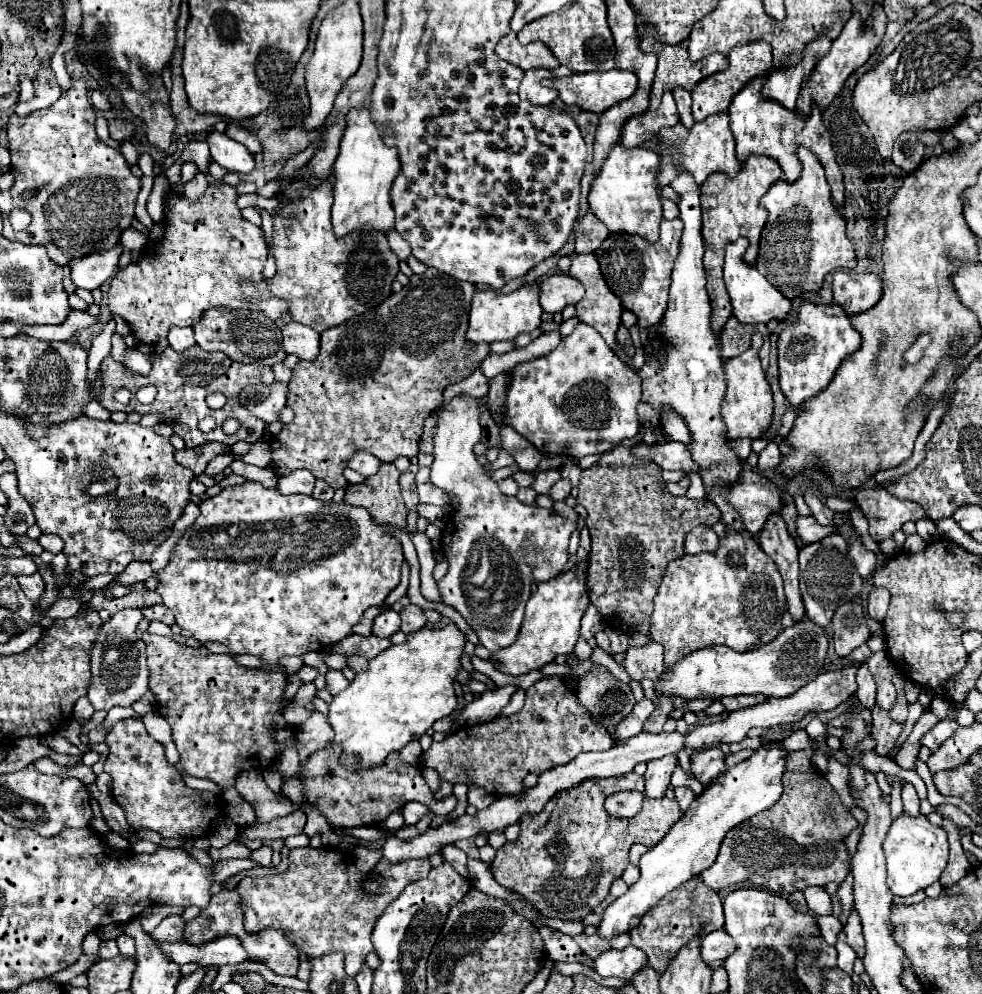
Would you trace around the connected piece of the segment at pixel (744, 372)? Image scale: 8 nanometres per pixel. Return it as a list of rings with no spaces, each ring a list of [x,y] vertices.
[[[755,333],[752,345],[746,352],[730,358],[724,362],[724,376],[726,376],[726,394],[720,406],[722,420],[726,424],[728,440],[736,438],[760,438],[762,432],[770,426],[772,420],[772,392],[766,382],[766,376],[760,368],[759,350],[763,344],[761,334]]]

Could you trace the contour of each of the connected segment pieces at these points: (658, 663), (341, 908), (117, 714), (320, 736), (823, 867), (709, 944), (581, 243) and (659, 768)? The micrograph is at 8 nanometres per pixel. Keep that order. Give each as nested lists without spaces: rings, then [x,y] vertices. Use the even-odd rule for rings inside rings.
[[[650,642],[648,646],[642,646],[642,648],[630,646],[624,652],[624,668],[632,680],[638,680],[638,682],[644,678],[658,680],[660,674],[664,672],[662,654],[664,650],[656,642]]]
[[[311,846],[292,848],[288,856],[290,866],[284,874],[242,878],[236,890],[244,902],[244,924],[248,932],[258,932],[268,926],[282,928],[298,950],[304,950],[310,958],[340,948],[346,956],[346,972],[356,976],[364,966],[366,954],[374,950],[370,934],[378,916],[396,900],[404,886],[428,876],[430,862],[428,858],[416,858],[390,864],[382,858],[370,873],[360,874],[350,854],[321,850]],[[368,879],[372,881],[372,890],[364,888]]]
[[[112,708],[112,710],[108,712],[108,716],[106,716],[106,718],[114,718],[114,722],[118,722],[118,720],[122,720],[122,718],[142,720],[142,716],[138,716],[132,708]]]
[[[314,710],[310,718],[296,728],[296,750],[300,754],[300,762],[304,762],[312,752],[328,746],[332,738],[334,730],[328,724],[326,716]]]
[[[812,748],[786,754],[786,772],[782,776],[784,792],[780,800],[766,812],[744,820],[744,824],[728,832],[716,862],[700,874],[706,886],[718,892],[738,886],[762,886],[774,894],[790,896],[794,890],[806,886],[844,882],[848,874],[844,838],[858,822],[844,808],[828,780],[812,766],[810,758]],[[828,808],[832,808],[834,816],[826,814]]]
[[[724,930],[710,932],[702,942],[702,960],[710,966],[720,964],[734,952],[734,942]]]
[[[588,212],[580,220],[578,230],[576,230],[576,236],[574,236],[574,240],[576,240],[576,252],[578,254],[594,252],[606,236],[608,236],[606,224],[598,216],[594,216],[592,212]]]
[[[676,754],[648,762],[648,770],[644,774],[644,778],[646,778],[646,792],[644,794],[648,798],[662,798],[664,796],[664,792],[670,786],[670,776],[672,776],[676,764],[678,764]]]

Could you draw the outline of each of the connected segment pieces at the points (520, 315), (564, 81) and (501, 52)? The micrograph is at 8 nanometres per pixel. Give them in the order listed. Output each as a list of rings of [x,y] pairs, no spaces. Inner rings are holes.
[[[526,284],[510,294],[498,294],[496,290],[478,290],[472,298],[470,310],[470,326],[466,338],[472,342],[498,342],[498,340],[514,340],[522,332],[532,332],[540,326],[542,308],[538,304],[536,284]]]
[[[618,68],[610,72],[576,72],[564,78],[552,78],[552,82],[564,104],[578,104],[582,110],[596,114],[630,98],[638,86],[636,74]]]
[[[516,32],[506,34],[498,44],[496,44],[496,54],[500,58],[504,58],[510,64],[520,66],[522,70],[530,70],[530,68],[548,68],[554,70],[556,66],[560,66],[556,62],[556,56],[552,56],[552,52],[548,52],[548,46],[540,40],[530,42],[530,44],[520,44],[516,38]]]

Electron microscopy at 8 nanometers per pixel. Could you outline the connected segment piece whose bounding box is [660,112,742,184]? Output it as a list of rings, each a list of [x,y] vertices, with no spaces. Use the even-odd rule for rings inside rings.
[[[728,112],[712,114],[702,122],[694,122],[692,128],[684,128],[684,124],[678,122],[672,128],[662,128],[660,136],[662,136],[664,142],[672,140],[672,144],[676,144],[684,152],[682,168],[686,168],[694,176],[696,184],[702,184],[708,178],[708,174],[716,172],[716,170],[722,170],[730,178],[734,178],[738,174],[740,166],[742,166],[736,158],[736,152],[734,152],[734,136],[732,136],[732,130],[730,130]]]

